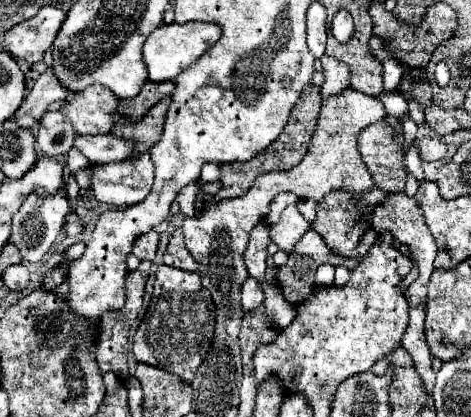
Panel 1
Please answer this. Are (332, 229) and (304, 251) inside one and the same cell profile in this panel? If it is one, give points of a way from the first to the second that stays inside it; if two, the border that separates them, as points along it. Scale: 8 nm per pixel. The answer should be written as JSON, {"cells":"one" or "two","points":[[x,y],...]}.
{"cells":"two","points":[[310,227],[322,237],[334,255],[347,258],[357,258],[359,256],[359,251],[357,250],[358,243],[361,241],[364,233],[371,228]]}

